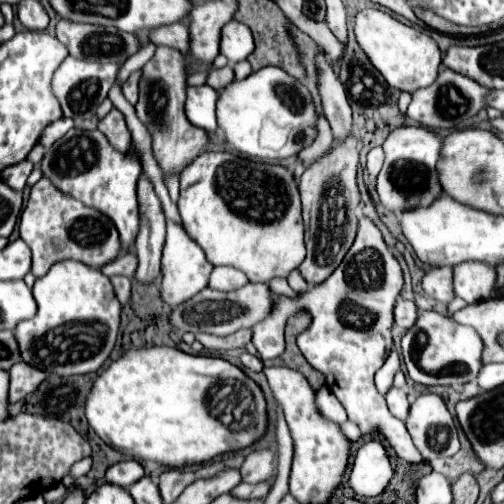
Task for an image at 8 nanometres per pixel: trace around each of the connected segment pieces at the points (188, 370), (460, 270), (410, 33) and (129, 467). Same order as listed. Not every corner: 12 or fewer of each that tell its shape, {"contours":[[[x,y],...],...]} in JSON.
{"contours":[[[170,346],[124,352],[86,418],[112,448],[182,468],[250,446],[262,390]],[[480,262],[454,268],[454,292],[466,304],[488,300],[496,270]],[[376,8],[354,34],[392,88],[436,80],[440,50],[428,34]],[[136,460],[108,468],[106,482],[128,488],[144,476]]]}

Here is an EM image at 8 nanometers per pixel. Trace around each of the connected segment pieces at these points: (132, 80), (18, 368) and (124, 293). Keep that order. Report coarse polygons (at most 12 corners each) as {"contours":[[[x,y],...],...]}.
{"contours":[[[140,72],[130,74],[122,84],[122,94],[130,104],[138,102]],[[16,362],[10,374],[10,402],[22,400],[46,378],[42,370]],[[126,276],[110,278],[120,304],[130,298],[132,280]]]}

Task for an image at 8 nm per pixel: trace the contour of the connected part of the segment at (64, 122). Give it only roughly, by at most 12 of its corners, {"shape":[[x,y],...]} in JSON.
{"shape":[[60,118],[46,126],[40,144],[50,148],[60,140],[74,120]]}

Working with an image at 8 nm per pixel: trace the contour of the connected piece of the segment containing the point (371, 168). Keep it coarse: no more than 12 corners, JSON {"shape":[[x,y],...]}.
{"shape":[[380,146],[368,152],[368,172],[378,176],[384,164],[384,150]]}

